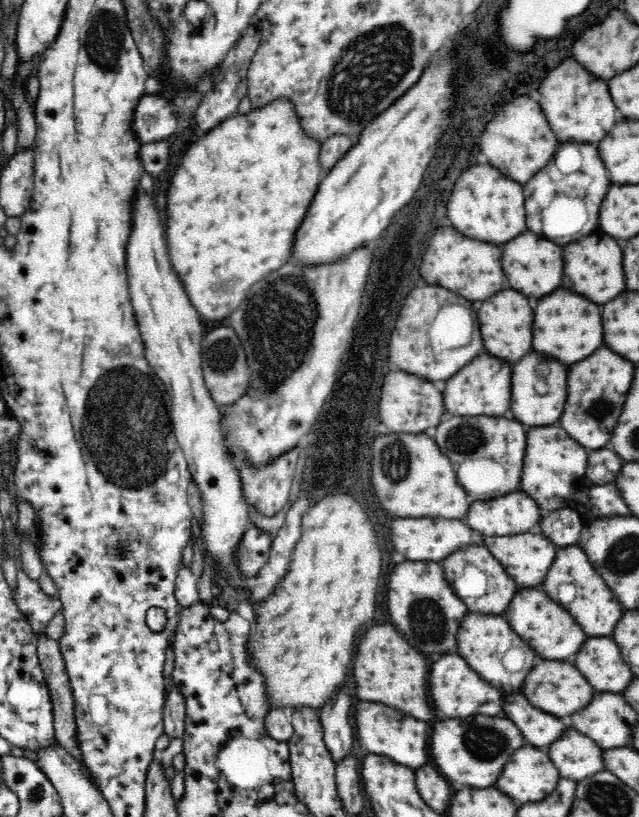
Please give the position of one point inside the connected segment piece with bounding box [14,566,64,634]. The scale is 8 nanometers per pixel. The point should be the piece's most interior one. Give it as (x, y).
(39, 607)

